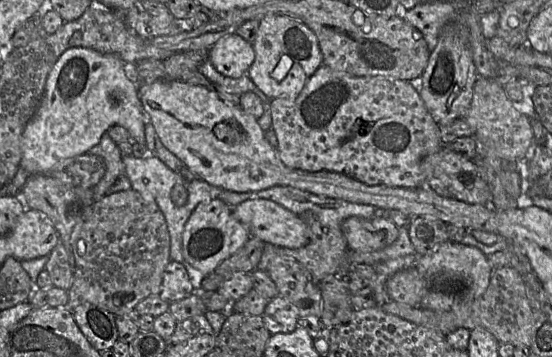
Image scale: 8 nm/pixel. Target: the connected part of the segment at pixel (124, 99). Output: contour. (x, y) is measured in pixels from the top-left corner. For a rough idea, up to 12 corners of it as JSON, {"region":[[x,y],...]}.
{"region":[[66,50],[22,133],[49,174],[116,125],[146,147],[138,86],[115,54]]}

